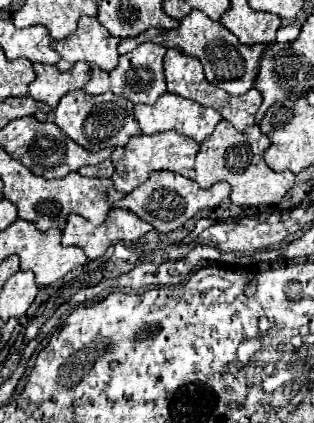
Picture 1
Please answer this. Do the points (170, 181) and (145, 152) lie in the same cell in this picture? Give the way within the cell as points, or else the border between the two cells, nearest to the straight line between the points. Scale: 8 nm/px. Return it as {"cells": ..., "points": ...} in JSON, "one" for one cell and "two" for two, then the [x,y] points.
{"cells":"two","points":[[125,195],[132,192],[140,184],[143,184],[152,172],[158,170],[169,170],[177,172],[182,176],[193,178]]}

